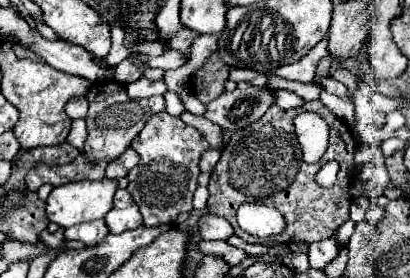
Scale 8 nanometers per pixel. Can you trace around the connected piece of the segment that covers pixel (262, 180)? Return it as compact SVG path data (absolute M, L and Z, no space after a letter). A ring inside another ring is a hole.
M320 100L304 102L300 108L292 108L292 110L282 110L278 106L270 106L270 110L258 122L252 122L250 126L246 126L246 130L238 130L224 146L222 156L220 156L220 160L212 172L210 184L208 184L208 190L210 190L208 210L214 216L226 218L232 224L235 234L250 244L259 243L260 238L247 234L236 224L236 208L244 202L258 202L258 204L272 206L286 220L284 232L270 236L269 239L261 241L262 243L306 242L306 244L310 244L310 242L330 238L334 234L334 230L350 218L348 208L350 208L352 198L348 194L348 186L354 180L354 168L356 168L354 152L356 152L356 140L352 136L350 126L346 122L342 122L336 114L332 114ZM304 110L320 112L320 116L326 120L326 124L330 128L332 142L326 148L326 154L322 156L322 160L316 164L304 162L300 144L294 134L292 118ZM266 140L272 140L268 154L266 154ZM328 160L336 160L340 164L338 182L332 188L320 188L314 182L314 174Z

